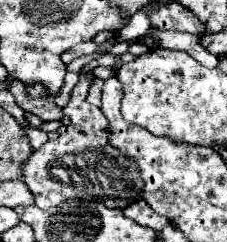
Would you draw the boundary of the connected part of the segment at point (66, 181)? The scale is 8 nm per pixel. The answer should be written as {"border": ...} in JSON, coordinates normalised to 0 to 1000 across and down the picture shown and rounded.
{"border":[[[357,322],[339,339],[313,405],[304,405],[304,430],[278,446],[286,479],[304,479],[295,537],[251,579],[216,579],[172,620],[145,620],[137,653],[119,653],[119,669],[101,678],[101,736],[93,744],[128,769],[137,802],[154,810],[154,851],[172,851],[181,868],[260,851],[286,826],[392,826],[392,835],[436,826],[480,860],[551,860],[621,810],[612,702],[586,669],[568,669],[515,612],[498,612],[471,587],[471,562],[480,562],[471,488],[454,479],[454,463],[427,438],[401,438],[374,413],[383,405],[383,364],[392,364],[392,331]]]}

